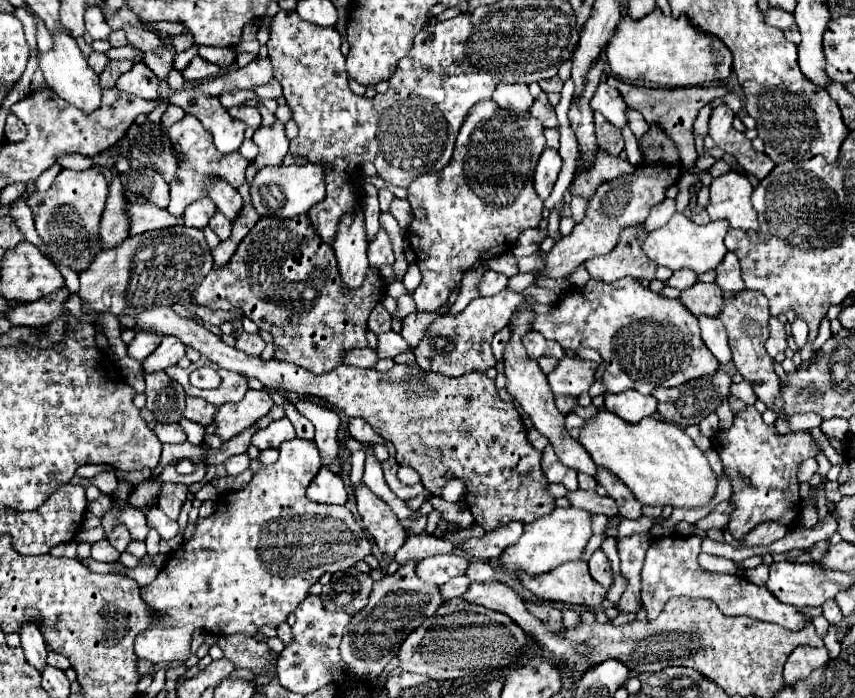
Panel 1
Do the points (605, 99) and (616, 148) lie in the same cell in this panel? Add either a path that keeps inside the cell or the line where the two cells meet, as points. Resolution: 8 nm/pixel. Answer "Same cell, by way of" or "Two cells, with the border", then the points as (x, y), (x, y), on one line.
Two cells, with the border (593, 113), (602, 114), (602, 116), (604, 116), (604, 118), (610, 124), (613, 124), (616, 128), (619, 128), (622, 131)

